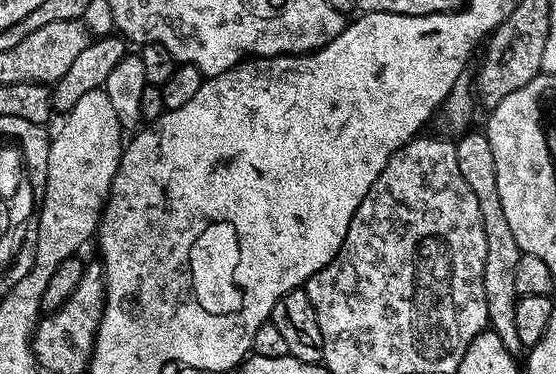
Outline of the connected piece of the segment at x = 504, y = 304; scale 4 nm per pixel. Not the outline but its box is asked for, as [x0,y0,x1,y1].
[455,128,523,356]

